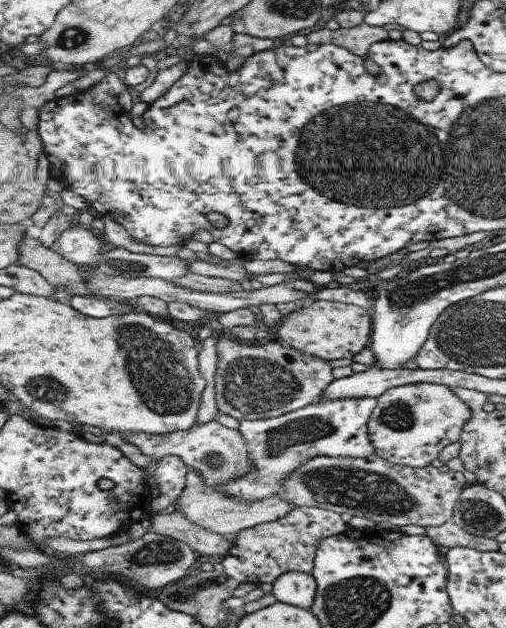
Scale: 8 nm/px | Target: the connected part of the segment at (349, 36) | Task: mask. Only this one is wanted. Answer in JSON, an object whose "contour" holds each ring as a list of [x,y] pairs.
{"contour":[[[366,23],[354,28],[342,28],[340,30],[320,29],[311,31],[307,35],[308,44],[336,44],[343,45],[344,48],[366,58],[366,68],[370,74],[377,76],[379,66],[367,58],[370,47],[378,41],[387,41],[390,39],[389,31],[384,30],[382,26],[370,26]]]}

